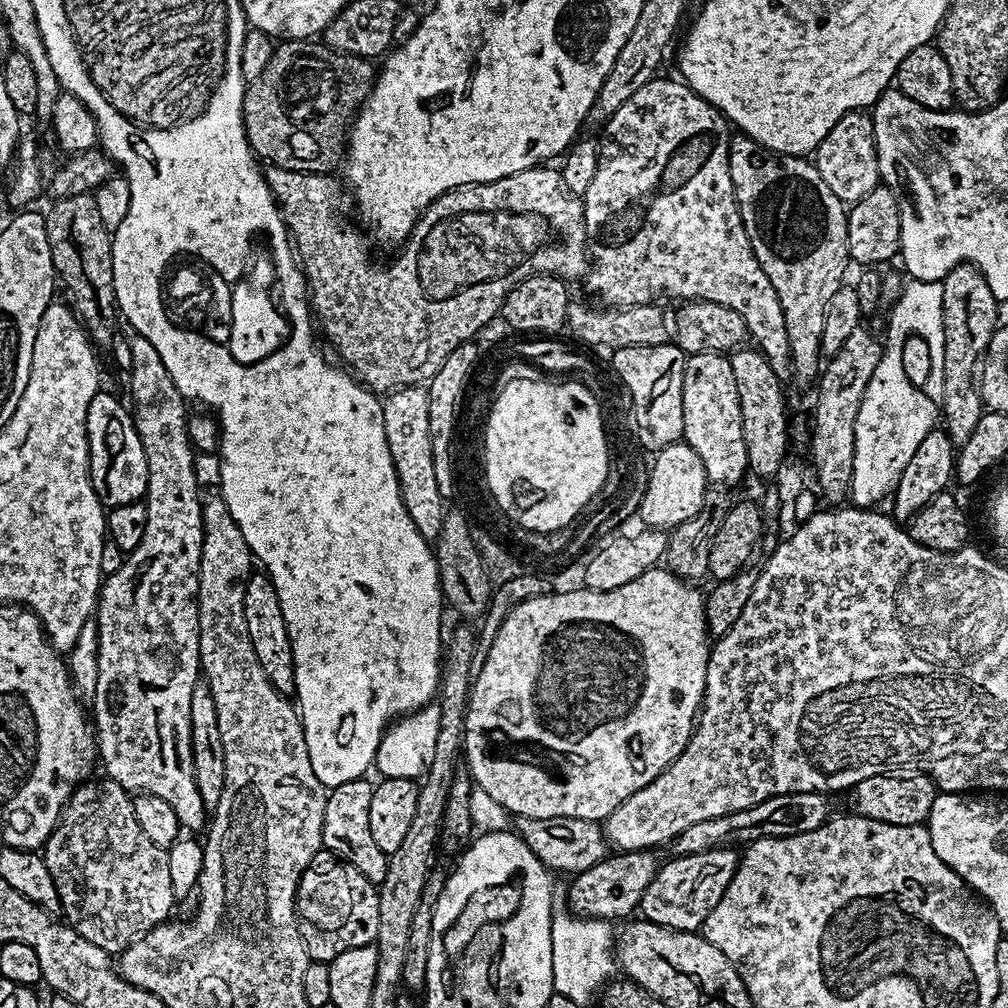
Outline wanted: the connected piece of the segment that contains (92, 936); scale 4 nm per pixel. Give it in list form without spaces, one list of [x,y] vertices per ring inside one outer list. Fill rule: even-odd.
[[[107,778],[87,780],[77,786],[64,803],[60,821],[44,844],[42,855],[46,870],[50,870],[50,878],[54,878],[54,886],[58,890],[60,908],[65,916],[63,919],[78,934],[82,934],[86,942],[94,942],[94,946],[110,954],[119,954],[133,940],[171,917],[168,915],[172,912],[174,897],[170,886],[168,853],[154,846],[154,842],[142,834],[142,826],[138,826],[134,818],[132,796],[128,789]]]

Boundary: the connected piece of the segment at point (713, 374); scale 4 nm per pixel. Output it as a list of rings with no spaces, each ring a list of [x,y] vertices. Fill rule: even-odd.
[[[702,352],[689,355],[684,362],[684,381],[682,382],[682,426],[683,443],[689,444],[702,458],[709,481],[716,484],[736,484],[748,472],[746,458],[746,438],[742,434],[742,406],[738,402],[738,382],[734,382],[732,361],[719,352]]]

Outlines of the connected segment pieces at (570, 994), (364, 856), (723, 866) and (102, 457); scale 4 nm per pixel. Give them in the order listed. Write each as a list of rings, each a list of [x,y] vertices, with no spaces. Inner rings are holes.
[[[557,911],[552,918],[553,986],[558,994],[588,1006],[618,968],[614,959],[614,928],[609,921],[574,918],[571,911],[563,911]]]
[[[368,778],[342,782],[342,786],[331,789],[327,793],[328,801],[322,822],[323,847],[331,852],[337,860],[357,868],[363,876],[374,885],[379,885],[386,878],[386,866],[389,853],[378,850],[374,837],[370,835],[370,798],[373,781]]]
[[[728,846],[711,848],[702,854],[671,857],[657,869],[654,881],[642,896],[639,911],[643,919],[680,932],[699,931],[711,910],[721,901],[736,873],[739,857],[739,853]]]
[[[107,390],[94,394],[86,414],[88,431],[88,469],[100,503],[108,508],[143,501],[148,491],[148,463],[146,450],[138,438],[133,413],[116,396]]]

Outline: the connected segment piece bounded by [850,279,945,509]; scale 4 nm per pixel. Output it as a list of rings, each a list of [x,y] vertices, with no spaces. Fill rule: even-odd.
[[[909,279],[900,291],[900,296],[897,300],[893,301],[891,305],[892,312],[888,320],[888,326],[886,328],[886,334],[882,340],[882,355],[878,362],[878,370],[874,370],[874,378],[870,378],[870,386],[866,386],[866,394],[862,398],[862,406],[858,410],[858,418],[856,419],[856,429],[854,430],[854,474],[852,475],[852,490],[850,493],[850,500],[855,507],[871,509],[879,502],[883,496],[891,497],[893,495],[896,484],[900,480],[902,470],[906,470],[906,462],[910,462],[910,458],[914,458],[914,450],[918,450],[918,445],[922,442],[922,438],[926,438],[926,434],[930,434],[941,419],[942,412],[938,407],[937,401],[927,396],[927,391],[924,388],[915,388],[910,382],[910,378],[906,378],[906,370],[902,370],[902,350],[901,346],[904,344],[904,339],[907,336],[918,336],[927,342],[930,347],[931,354],[931,368],[933,373],[940,374],[944,371],[944,360],[945,360],[945,328],[942,326],[942,282],[935,280],[914,280]]]

